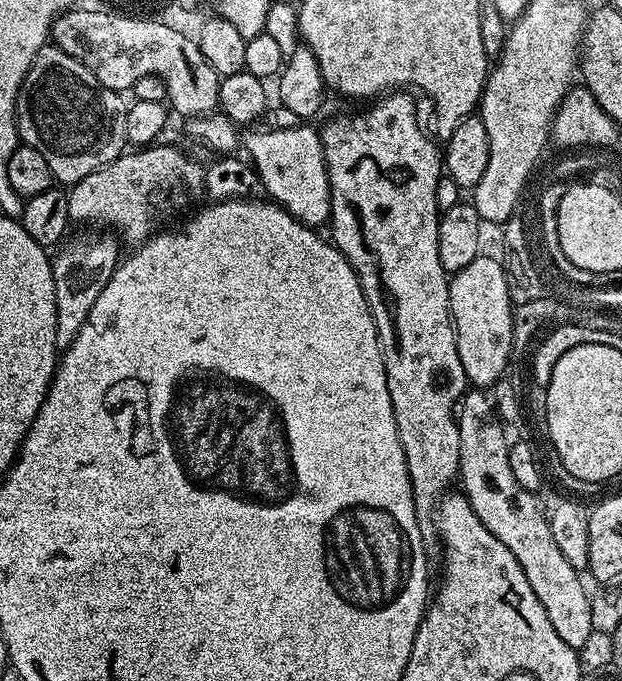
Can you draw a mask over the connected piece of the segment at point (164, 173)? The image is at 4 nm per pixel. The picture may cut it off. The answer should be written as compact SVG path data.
M157 142L139 150L125 151L114 162L94 170L94 174L86 174L78 183L67 189L69 221L80 223L80 226L96 226L92 224L113 224L117 228L119 239L125 245L139 246L153 234L165 227L171 216L179 214L183 208L191 209L196 199L205 195L205 165L199 164L192 156L187 156L180 148L172 144Z

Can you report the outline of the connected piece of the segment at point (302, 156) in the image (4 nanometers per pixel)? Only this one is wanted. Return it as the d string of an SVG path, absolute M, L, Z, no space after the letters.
M297 123L297 128L276 128L273 132L256 132L247 137L247 155L260 177L261 186L269 201L285 208L294 219L309 226L327 225L332 215L330 178L326 170L324 147L319 131L311 123Z

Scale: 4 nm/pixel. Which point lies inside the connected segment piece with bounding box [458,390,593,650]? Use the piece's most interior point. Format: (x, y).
(512, 514)

